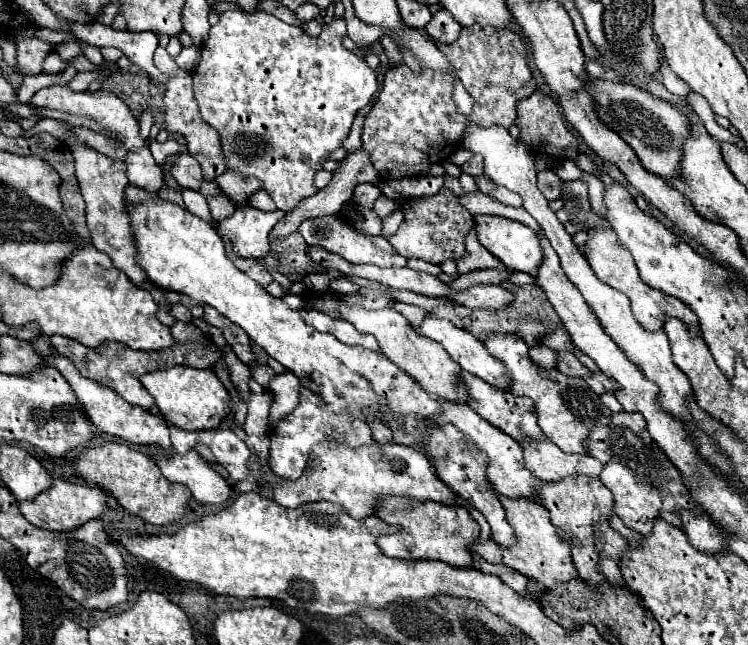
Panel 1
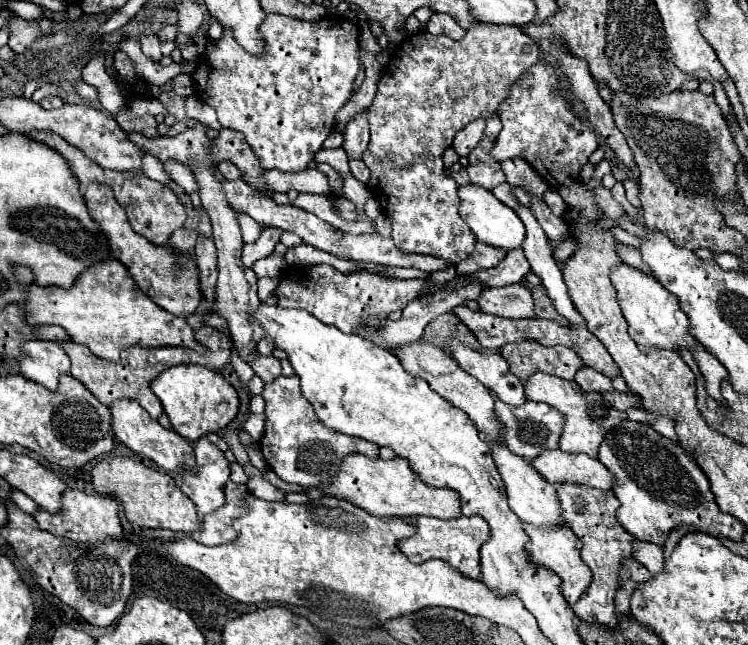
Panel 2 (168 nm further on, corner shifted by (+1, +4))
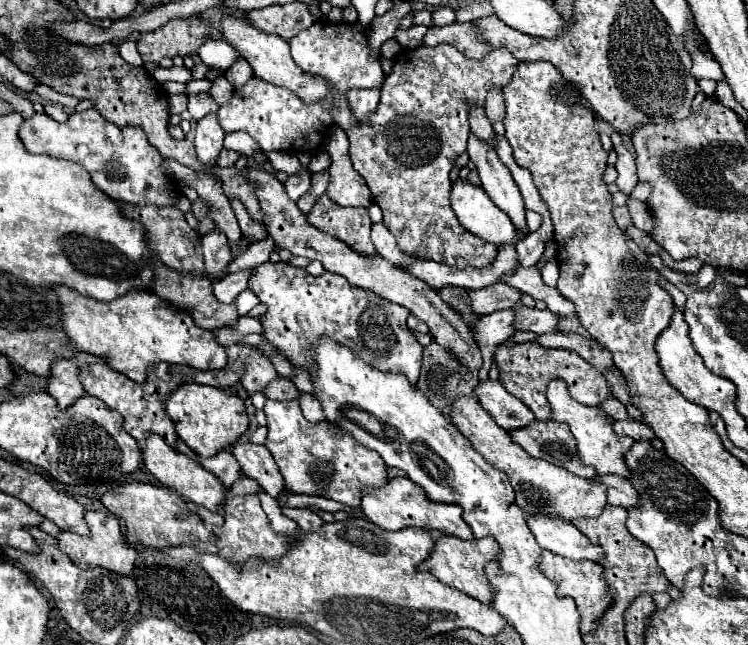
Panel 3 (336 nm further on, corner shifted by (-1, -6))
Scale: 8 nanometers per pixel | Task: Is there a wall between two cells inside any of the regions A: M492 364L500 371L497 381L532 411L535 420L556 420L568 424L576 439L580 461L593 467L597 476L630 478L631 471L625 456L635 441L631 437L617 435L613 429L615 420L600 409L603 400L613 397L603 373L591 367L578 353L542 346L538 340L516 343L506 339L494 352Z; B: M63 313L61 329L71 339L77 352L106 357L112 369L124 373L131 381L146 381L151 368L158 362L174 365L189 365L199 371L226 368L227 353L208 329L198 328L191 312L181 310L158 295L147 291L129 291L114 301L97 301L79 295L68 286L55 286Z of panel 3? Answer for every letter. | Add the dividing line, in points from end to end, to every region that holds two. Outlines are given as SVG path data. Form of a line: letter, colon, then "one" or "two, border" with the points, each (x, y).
A: two, border (599, 406), (579, 402), (569, 394), (561, 379), (554, 378), (545, 391), (553, 419)
B: one

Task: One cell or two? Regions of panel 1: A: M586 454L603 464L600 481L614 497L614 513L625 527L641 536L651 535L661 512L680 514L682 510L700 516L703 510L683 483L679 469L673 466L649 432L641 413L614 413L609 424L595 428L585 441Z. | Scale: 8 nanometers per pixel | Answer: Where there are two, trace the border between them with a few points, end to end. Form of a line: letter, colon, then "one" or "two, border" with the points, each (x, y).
A: one

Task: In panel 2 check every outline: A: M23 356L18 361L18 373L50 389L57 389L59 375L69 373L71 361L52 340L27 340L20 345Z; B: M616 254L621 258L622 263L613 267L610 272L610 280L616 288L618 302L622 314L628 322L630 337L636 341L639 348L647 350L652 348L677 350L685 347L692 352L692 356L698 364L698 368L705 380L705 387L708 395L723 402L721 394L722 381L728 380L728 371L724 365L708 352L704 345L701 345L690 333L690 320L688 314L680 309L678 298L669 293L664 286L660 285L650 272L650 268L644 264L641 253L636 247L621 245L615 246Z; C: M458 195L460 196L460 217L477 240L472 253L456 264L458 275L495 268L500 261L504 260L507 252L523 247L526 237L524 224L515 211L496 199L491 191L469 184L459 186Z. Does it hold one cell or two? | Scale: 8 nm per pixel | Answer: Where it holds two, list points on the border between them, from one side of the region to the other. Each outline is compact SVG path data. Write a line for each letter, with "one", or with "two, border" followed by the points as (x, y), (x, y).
A: one
B: two, border (622, 262), (627, 262), (635, 268), (650, 274)
C: two, border (477, 242), (491, 244), (506, 252)

